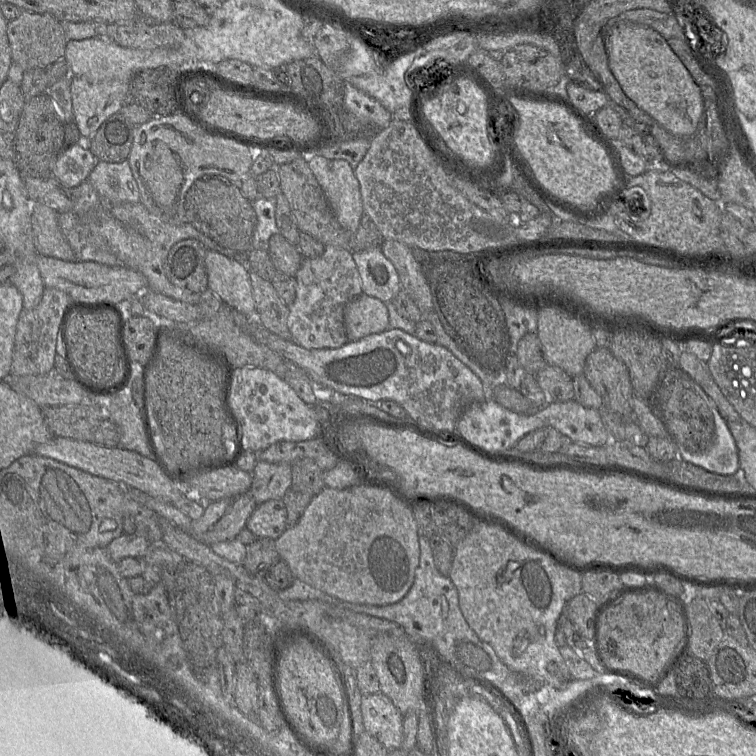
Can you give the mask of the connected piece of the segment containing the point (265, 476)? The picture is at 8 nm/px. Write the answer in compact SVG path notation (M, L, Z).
M258 461L251 472L252 484L248 490L259 505L271 499L282 499L291 488L291 464Z

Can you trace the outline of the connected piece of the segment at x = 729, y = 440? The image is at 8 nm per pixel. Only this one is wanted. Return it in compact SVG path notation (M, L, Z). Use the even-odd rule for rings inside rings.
M694 380L693 389L704 399L713 414L715 442L709 450L701 453L689 451L681 443L677 443L678 458L710 472L723 475L737 473L740 469L738 449L727 421L720 414L715 401Z

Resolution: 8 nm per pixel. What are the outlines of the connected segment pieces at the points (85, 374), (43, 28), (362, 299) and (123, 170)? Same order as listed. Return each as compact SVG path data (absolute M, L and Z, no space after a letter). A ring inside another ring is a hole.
M107 307L81 309L74 312L65 326L68 356L77 374L85 382L103 387L117 382L123 372L118 339L119 315Z
M22 10L17 18L7 22L6 33L11 50L12 63L17 63L24 70L33 68L45 69L65 57L67 38L64 29L61 22L49 14L39 14Z
M364 293L344 307L344 325L349 341L380 333L389 328L389 314L384 302Z
M97 161L88 177L102 200L110 203L139 202L140 195L129 162Z

